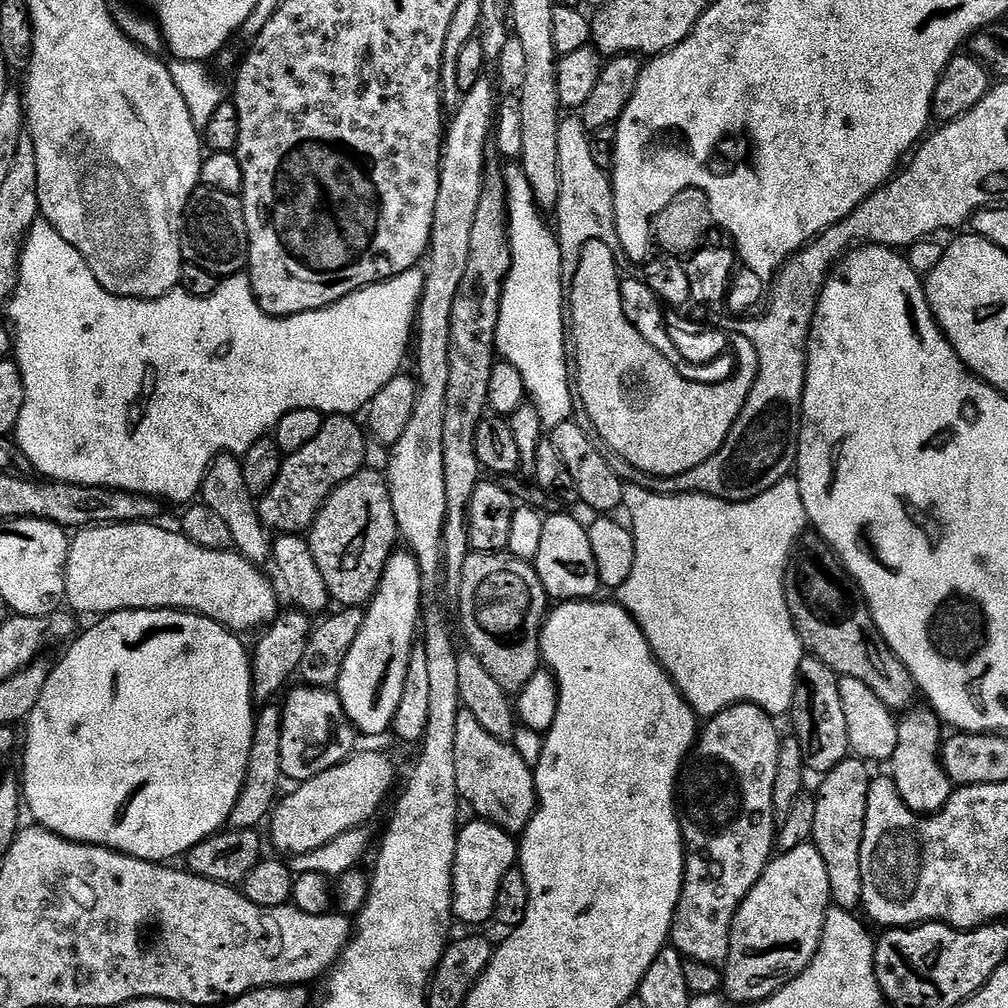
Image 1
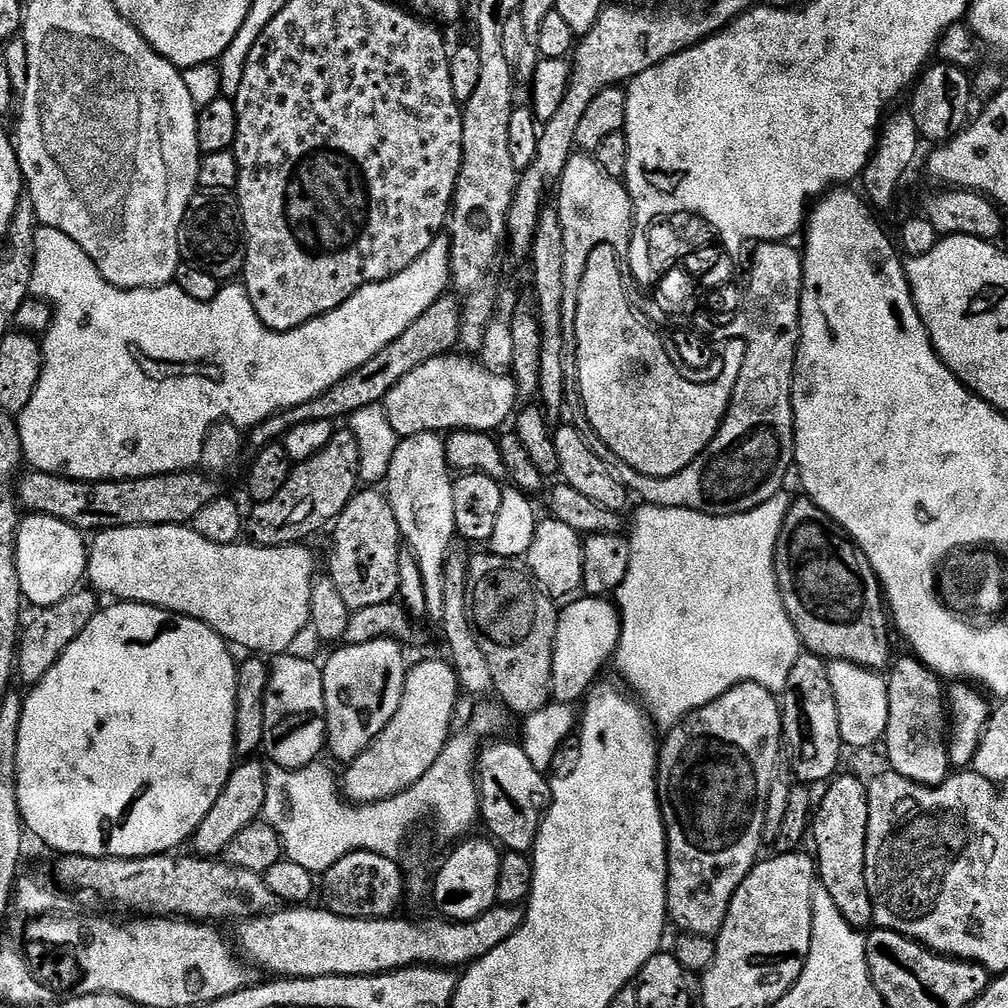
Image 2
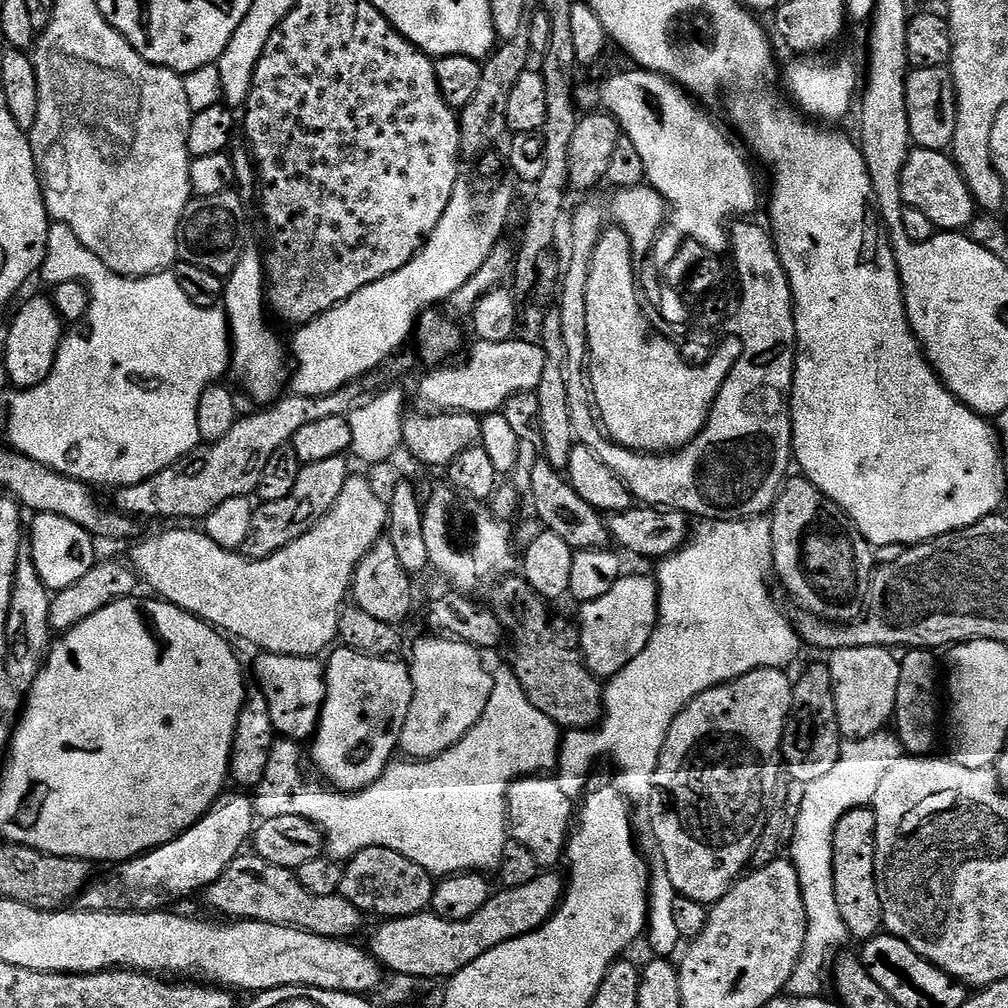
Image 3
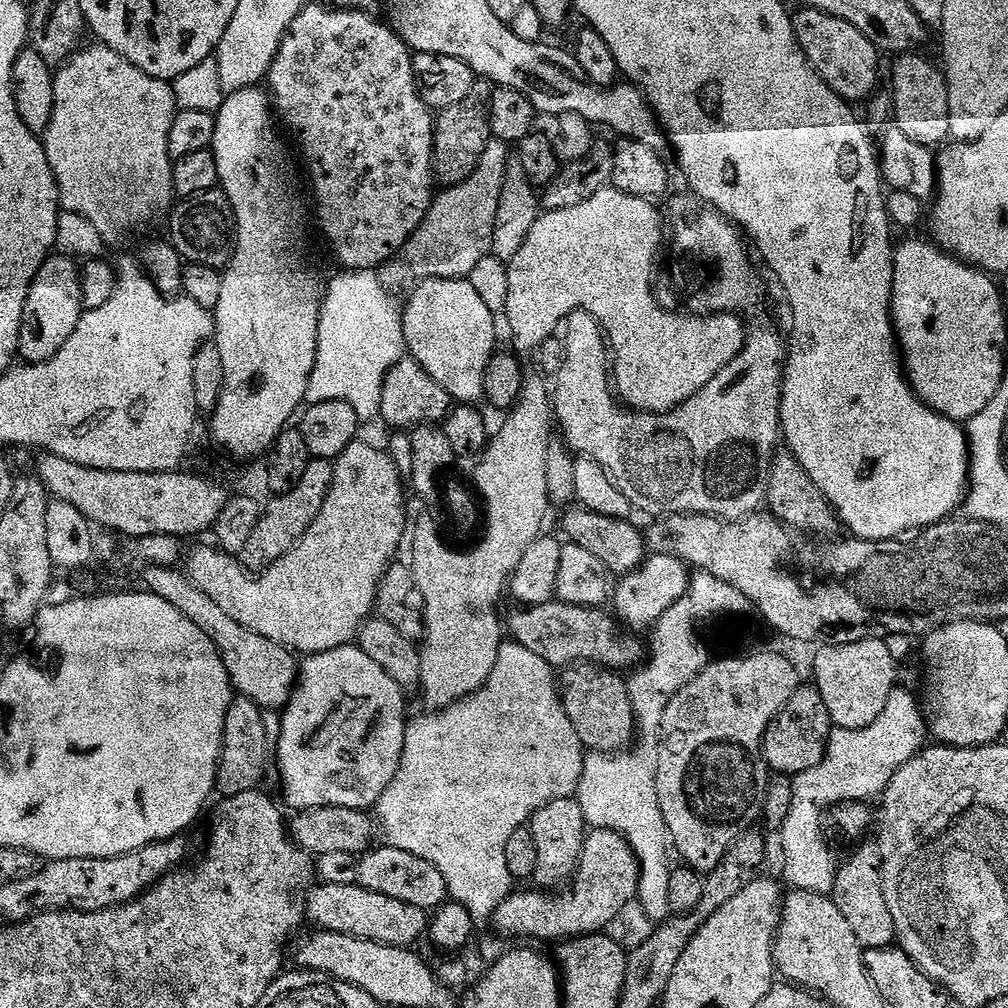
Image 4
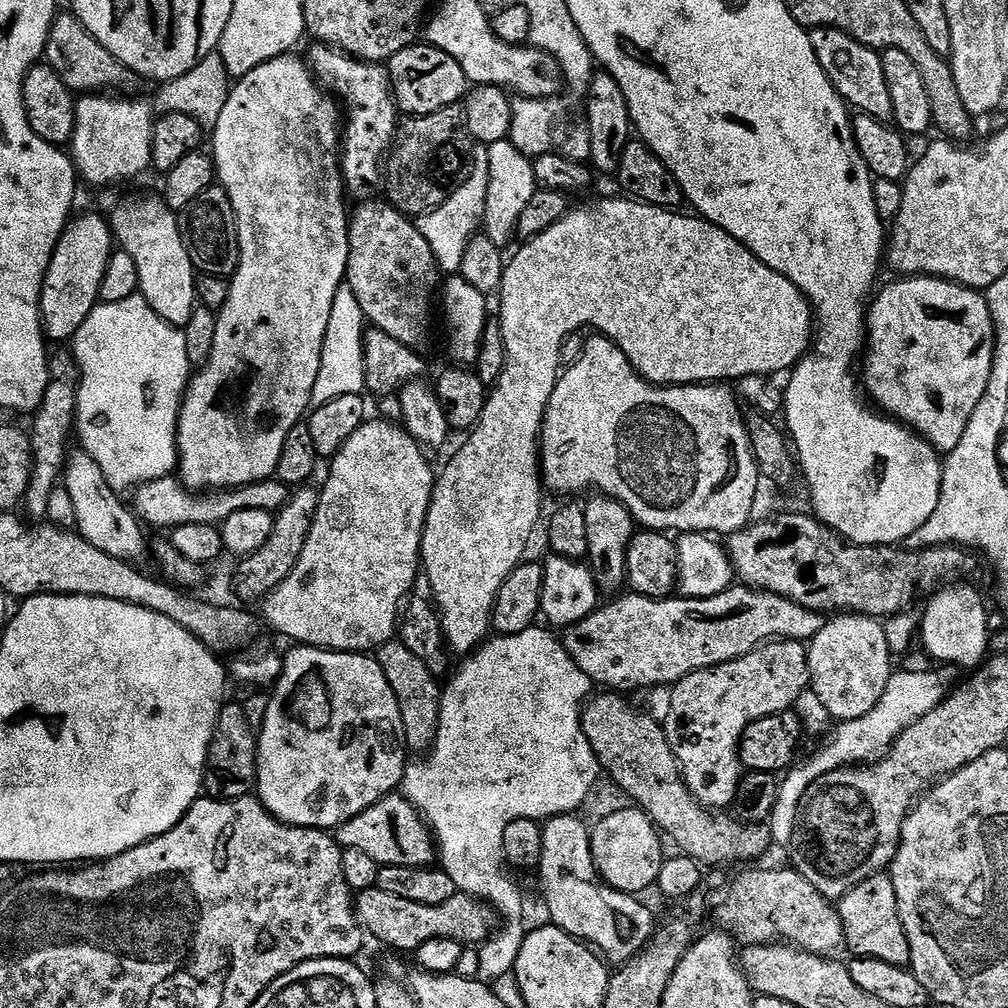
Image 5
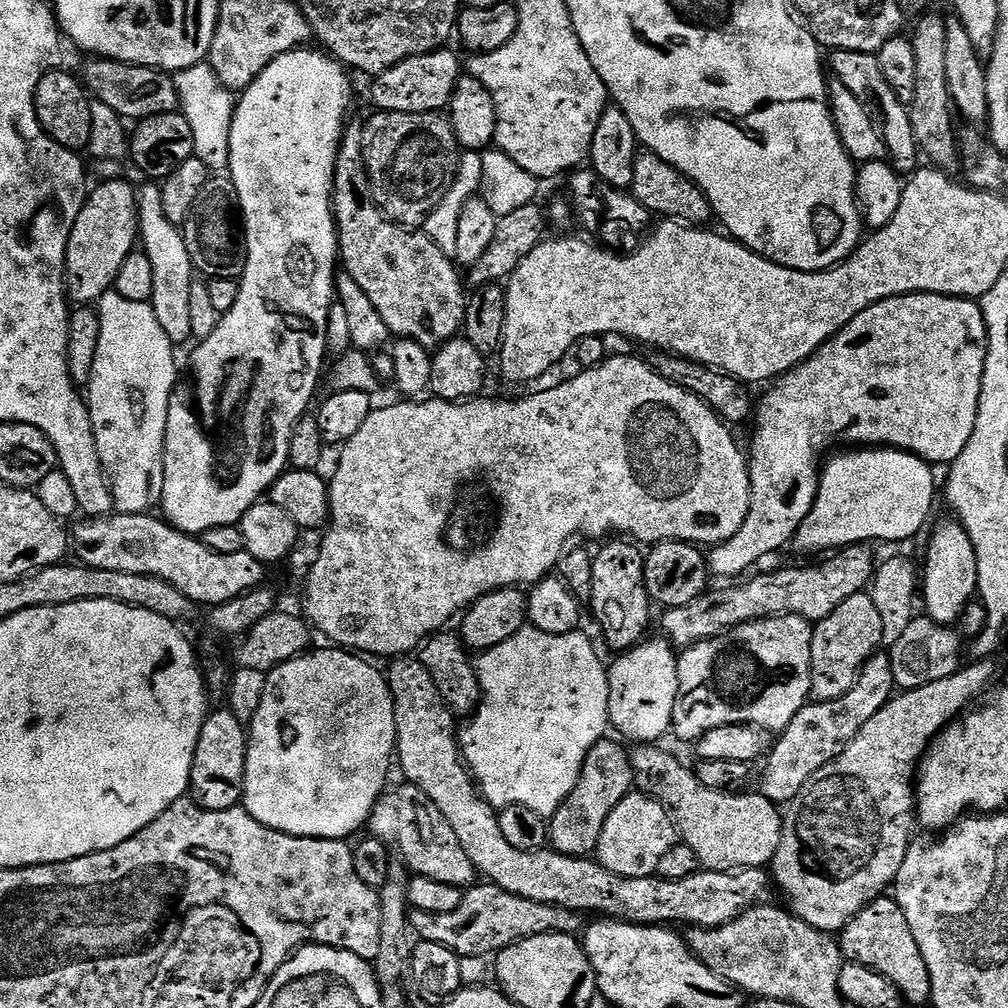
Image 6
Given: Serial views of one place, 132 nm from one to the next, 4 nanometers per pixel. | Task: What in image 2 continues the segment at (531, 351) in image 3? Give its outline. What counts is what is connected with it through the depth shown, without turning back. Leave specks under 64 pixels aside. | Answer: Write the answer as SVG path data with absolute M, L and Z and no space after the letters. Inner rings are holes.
M449 354L430 358L430 362L422 362L418 370L410 370L390 394L386 394L383 402L386 418L400 438L413 436L419 432L434 432L448 434L457 429L468 429L470 432L495 433L495 428L503 429L504 423L513 419L518 408L518 393L516 381L511 375L494 372L479 359L468 354Z

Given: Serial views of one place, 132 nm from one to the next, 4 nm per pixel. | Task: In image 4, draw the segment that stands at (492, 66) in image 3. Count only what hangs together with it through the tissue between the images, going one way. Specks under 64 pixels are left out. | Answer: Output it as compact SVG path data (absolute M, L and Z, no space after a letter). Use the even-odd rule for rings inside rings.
M473 94L471 96L467 96L466 98L462 98L462 102L458 102L454 106L443 109L443 111L441 111L439 115L435 117L434 131L432 133L432 167L434 169L435 179L439 181L439 183L441 180L441 182L444 183L444 186L455 186L457 184L461 184L462 182L466 182L469 178L472 177L472 175L474 174L474 170L478 166L478 162L482 158L482 150L485 146L488 145L488 141L492 136L492 127L490 126L490 122L488 121L488 105L483 99L480 101L478 96L479 95Z

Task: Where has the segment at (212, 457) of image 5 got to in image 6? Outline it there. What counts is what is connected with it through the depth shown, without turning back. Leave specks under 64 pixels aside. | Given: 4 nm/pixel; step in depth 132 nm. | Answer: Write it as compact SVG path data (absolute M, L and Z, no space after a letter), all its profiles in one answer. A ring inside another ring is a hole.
M301 46L292 52L282 54L258 74L249 88L243 89L235 101L233 124L230 126L230 158L227 171L230 173L240 199L240 215L244 221L244 241L248 247L248 261L244 274L240 277L238 302L234 302L229 312L221 315L218 326L210 338L199 341L192 352L192 369L188 377L177 383L172 392L168 417L166 418L166 438L164 439L164 499L163 515L173 528L188 536L203 537L206 530L214 526L239 525L240 519L250 510L250 506L261 503L262 497L272 483L289 467L290 438L292 428L309 411L308 403L315 401L316 387L320 384L320 371L324 368L324 351L329 351L327 336L327 315L337 299L336 277L340 255L340 236L336 233L336 215L332 212L332 187L336 177L336 158L346 126L344 115L352 102L352 80L343 64L327 51L315 52L312 46Z

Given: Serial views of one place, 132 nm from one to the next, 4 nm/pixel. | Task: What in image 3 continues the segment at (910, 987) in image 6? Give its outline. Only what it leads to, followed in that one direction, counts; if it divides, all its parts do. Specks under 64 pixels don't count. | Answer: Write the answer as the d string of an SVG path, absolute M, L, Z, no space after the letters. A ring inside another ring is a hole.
M870 806L842 814L834 830L834 898L838 898L838 914L846 922L849 937L863 942L881 935L884 911L876 881L876 812Z

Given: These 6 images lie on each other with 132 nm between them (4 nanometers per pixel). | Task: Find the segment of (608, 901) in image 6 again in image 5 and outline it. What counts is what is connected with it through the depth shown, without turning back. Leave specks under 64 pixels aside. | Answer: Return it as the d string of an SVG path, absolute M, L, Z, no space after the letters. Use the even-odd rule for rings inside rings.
M389 642L375 649L374 659L382 666L382 674L386 674L386 682L390 682L390 690L394 690L394 698L398 698L405 745L413 753L415 753L414 751L416 754L427 753L438 734L442 688L437 677L432 675L432 671L426 666L426 662L422 662L422 658L418 658L413 652L406 650L406 646L399 642ZM791 866L744 872L732 884L728 897L716 908L723 931L744 946L787 942L815 956L839 957L845 947L844 927L833 901L826 899Z

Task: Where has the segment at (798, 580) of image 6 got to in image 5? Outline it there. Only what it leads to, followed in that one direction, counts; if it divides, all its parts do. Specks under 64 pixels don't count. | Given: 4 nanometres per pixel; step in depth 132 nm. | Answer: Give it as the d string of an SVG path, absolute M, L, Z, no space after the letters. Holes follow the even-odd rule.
M733 586L722 594L697 600L691 598L652 600L635 594L627 595L616 598L621 600L616 600L613 604L605 603L597 608L582 623L567 629L562 636L564 649L568 651L570 658L574 658L582 674L591 678L593 685L603 686L608 690L656 688L659 684L675 686L690 674L707 668L717 668L720 664L742 658L769 642L810 641L824 625L821 613L809 612L807 608L790 602L778 594L762 592L759 588L747 586Z

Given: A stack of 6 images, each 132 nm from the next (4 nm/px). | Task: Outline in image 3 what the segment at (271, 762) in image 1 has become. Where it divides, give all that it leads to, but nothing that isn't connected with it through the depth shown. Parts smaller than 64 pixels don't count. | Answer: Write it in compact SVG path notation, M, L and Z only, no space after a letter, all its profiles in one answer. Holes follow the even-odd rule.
M225 790L220 797L208 807L207 812L186 829L179 832L173 840L167 840L165 844L159 844L149 852L141 852L139 856L131 857L119 865L120 873L109 880L97 879L89 883L78 897L81 909L92 914L110 912L113 910L131 910L133 912L154 912L163 909L171 900L180 900L183 896L192 896L195 892L203 893L211 884L218 882L222 874L234 862L234 858L245 851L244 843L251 841L254 829L258 823L256 805L253 797L247 791Z

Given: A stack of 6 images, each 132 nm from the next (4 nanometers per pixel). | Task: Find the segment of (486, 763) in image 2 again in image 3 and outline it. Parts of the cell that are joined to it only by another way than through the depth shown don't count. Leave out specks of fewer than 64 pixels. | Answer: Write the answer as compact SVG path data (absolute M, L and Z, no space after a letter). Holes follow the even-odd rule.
M540 774L526 776L515 780L508 788L511 839L517 844L525 844L544 870L555 869L555 864L565 859L570 833L574 828L573 797L559 779L548 779L552 778L545 778Z

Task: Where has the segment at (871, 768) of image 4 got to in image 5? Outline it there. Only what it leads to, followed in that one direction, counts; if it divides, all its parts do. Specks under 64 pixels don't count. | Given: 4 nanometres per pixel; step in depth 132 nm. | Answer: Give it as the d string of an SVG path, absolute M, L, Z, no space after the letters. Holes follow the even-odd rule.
M936 670L924 673L893 671L890 682L886 682L886 690L882 690L882 698L878 698L878 706L874 706L874 710L870 710L870 714L862 714L862 718L837 723L836 729L832 732L832 741L822 745L805 764L797 763L779 781L779 792L770 817L773 841L791 841L792 835L796 833L796 814L800 803L806 790L815 780L839 768L864 766L875 761L881 753L891 748L893 742L911 724L918 722L918 718L922 718L930 710L937 708L953 691L953 688L954 684L951 684L942 673L936 672Z

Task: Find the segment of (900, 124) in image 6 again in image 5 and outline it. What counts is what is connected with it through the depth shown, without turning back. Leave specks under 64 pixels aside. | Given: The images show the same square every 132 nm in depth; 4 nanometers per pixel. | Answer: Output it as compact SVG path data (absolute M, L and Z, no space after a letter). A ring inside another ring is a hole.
M813 28L810 35L818 66L822 66L826 78L830 78L834 90L843 98L845 104L857 113L873 116L876 120L891 121L890 86L886 86L886 74L882 71L880 52L875 48L867 48L853 36L847 36L836 28Z

